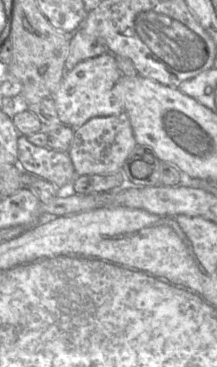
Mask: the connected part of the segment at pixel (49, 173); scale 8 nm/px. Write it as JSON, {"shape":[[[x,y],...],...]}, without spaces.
{"shape":[[[25,135],[19,136],[17,145],[18,165],[24,172],[52,183],[59,190],[71,187],[76,174],[67,152],[35,146]]]}

